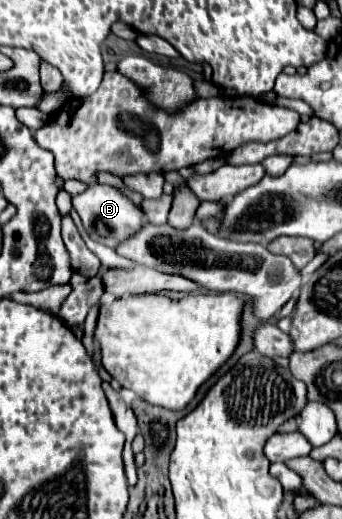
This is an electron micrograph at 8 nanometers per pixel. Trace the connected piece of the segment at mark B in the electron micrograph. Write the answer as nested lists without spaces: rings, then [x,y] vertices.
[[[91,185],[87,191],[73,197],[73,207],[77,209],[89,237],[111,249],[117,249],[117,245],[125,241],[125,237],[133,237],[133,233],[137,233],[137,229],[141,229],[141,225],[145,225],[147,221],[143,209],[135,205],[121,189],[111,185]]]

